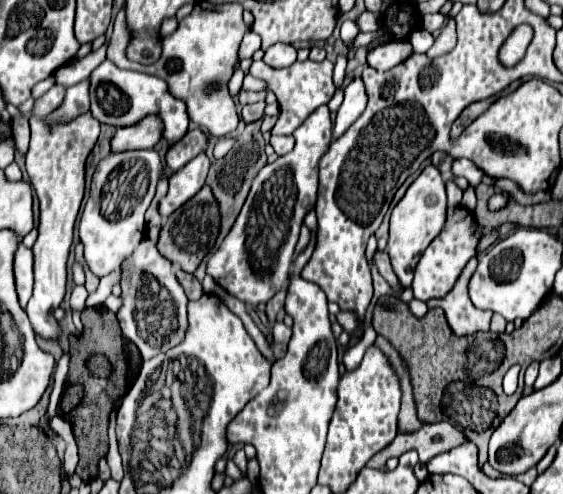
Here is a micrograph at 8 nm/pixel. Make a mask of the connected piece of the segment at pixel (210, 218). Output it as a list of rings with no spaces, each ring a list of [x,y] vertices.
[[[204,186],[194,198],[190,198],[182,208],[178,208],[162,226],[158,250],[162,256],[166,256],[170,262],[178,264],[184,272],[194,272],[204,256],[212,250],[218,232],[220,232],[220,208],[216,204],[216,198],[212,196],[212,190]]]

